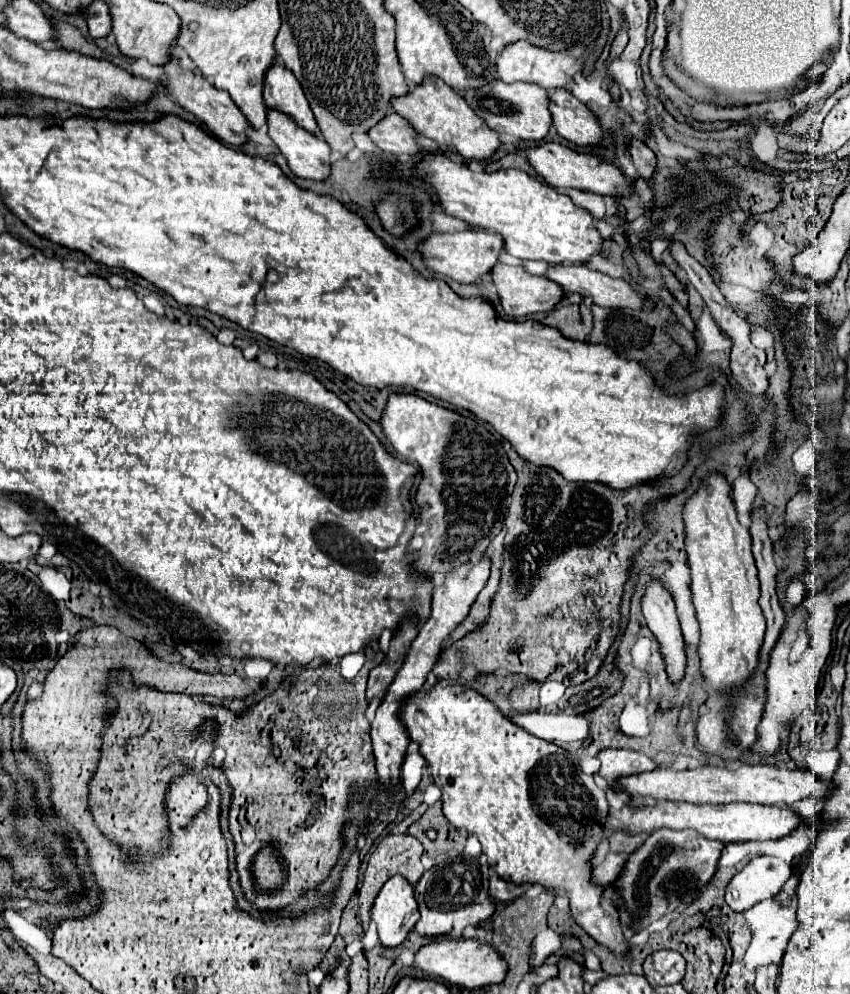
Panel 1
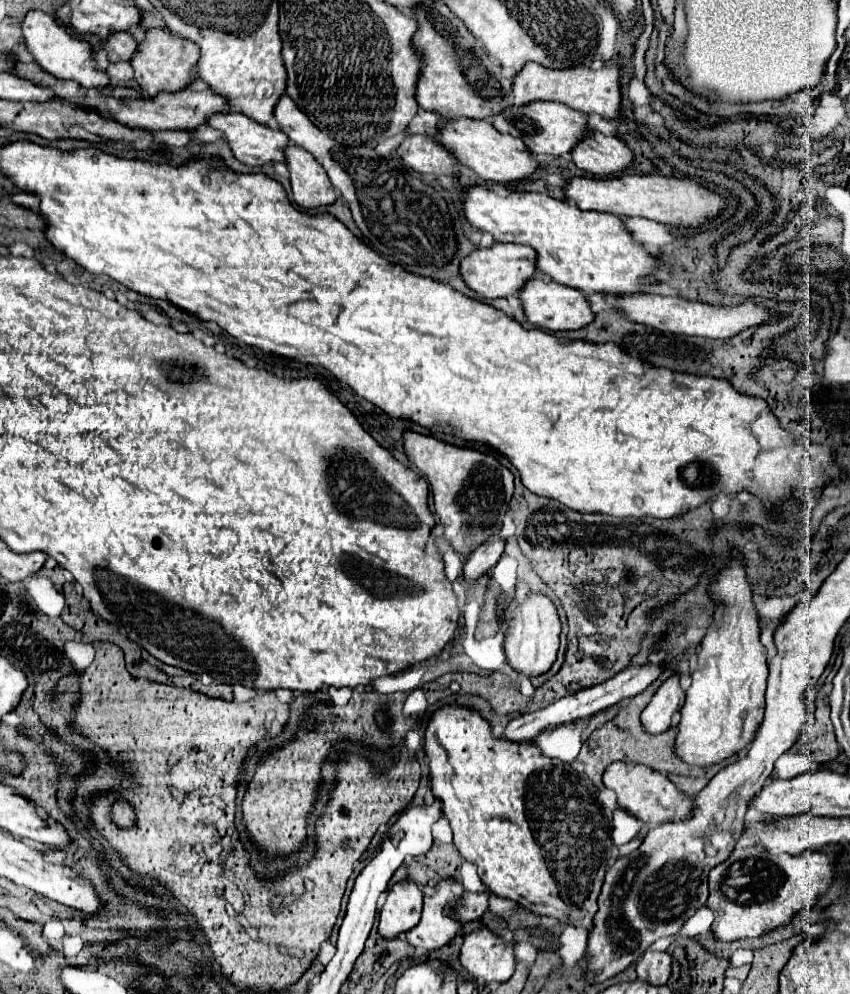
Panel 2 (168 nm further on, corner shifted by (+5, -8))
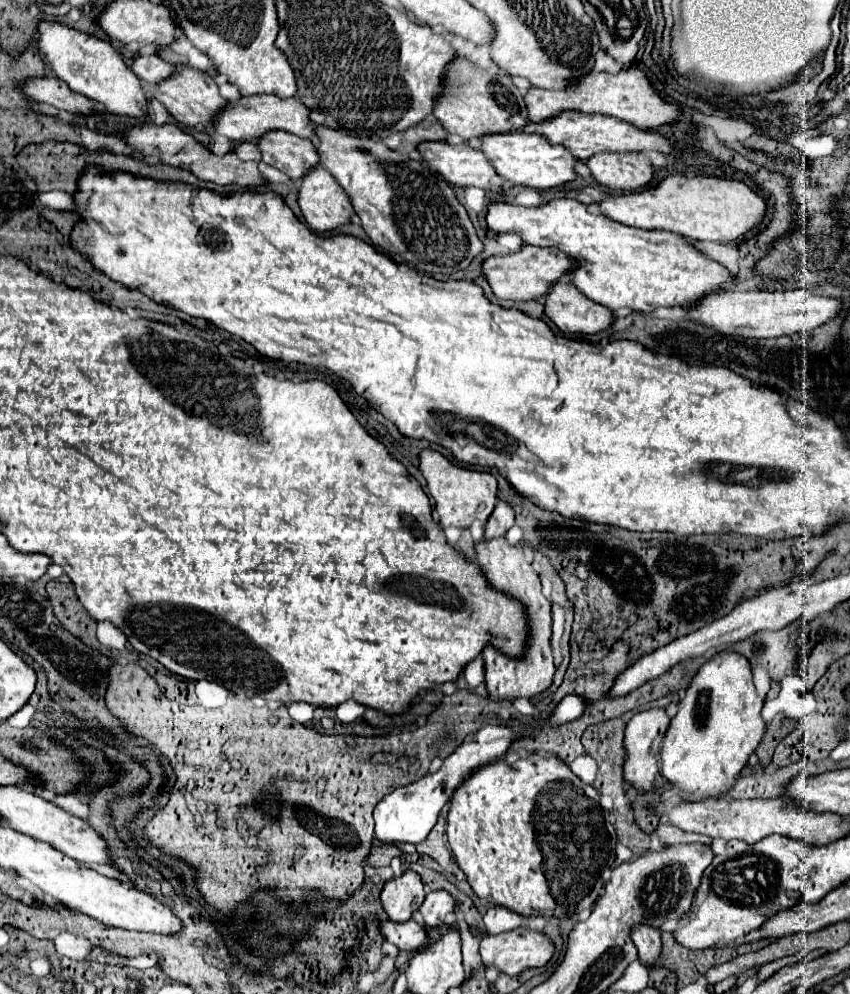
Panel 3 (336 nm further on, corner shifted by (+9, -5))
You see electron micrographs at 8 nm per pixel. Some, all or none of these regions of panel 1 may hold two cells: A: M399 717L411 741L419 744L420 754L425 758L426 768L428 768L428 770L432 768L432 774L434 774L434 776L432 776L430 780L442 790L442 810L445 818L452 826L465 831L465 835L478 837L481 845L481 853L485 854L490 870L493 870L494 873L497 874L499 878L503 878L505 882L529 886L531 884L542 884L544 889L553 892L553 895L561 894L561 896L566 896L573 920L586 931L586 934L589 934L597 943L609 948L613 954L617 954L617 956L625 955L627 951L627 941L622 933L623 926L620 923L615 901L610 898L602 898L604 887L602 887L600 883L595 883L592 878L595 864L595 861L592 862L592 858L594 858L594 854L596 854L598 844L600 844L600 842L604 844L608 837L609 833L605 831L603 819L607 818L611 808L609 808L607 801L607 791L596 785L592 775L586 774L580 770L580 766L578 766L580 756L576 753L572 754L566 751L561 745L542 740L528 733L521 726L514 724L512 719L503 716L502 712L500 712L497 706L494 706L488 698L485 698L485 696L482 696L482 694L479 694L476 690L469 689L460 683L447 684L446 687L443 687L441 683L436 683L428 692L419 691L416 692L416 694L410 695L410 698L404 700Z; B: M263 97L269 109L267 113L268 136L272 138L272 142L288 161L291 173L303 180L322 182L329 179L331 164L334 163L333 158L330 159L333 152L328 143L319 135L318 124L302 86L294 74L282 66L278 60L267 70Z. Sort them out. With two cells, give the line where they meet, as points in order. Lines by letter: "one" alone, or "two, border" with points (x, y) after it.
A: one
B: two, border (269, 109), (279, 109), (308, 132), (319, 136)

